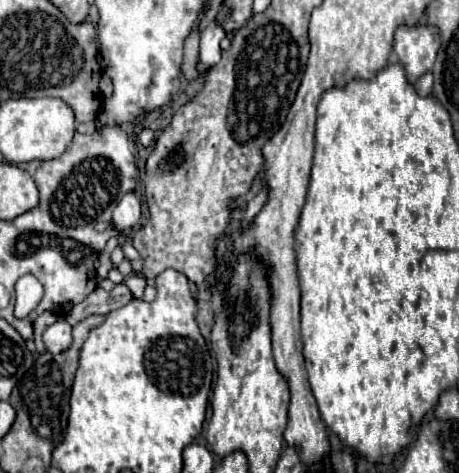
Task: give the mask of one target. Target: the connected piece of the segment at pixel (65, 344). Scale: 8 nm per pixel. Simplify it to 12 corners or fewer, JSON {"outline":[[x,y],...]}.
{"outline":[[57,320],[43,332],[45,350],[67,350],[73,336],[67,320]]}

